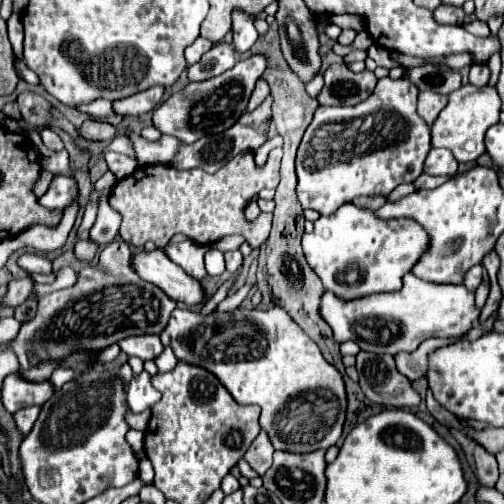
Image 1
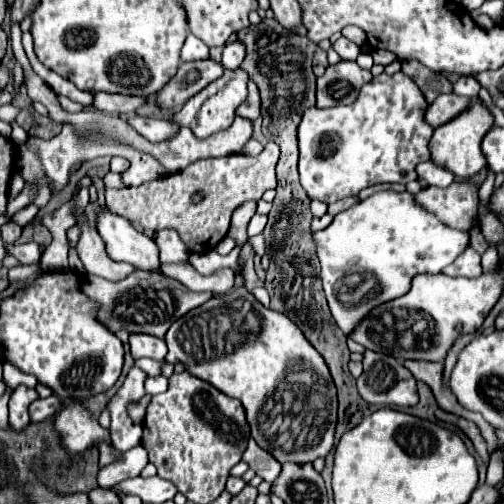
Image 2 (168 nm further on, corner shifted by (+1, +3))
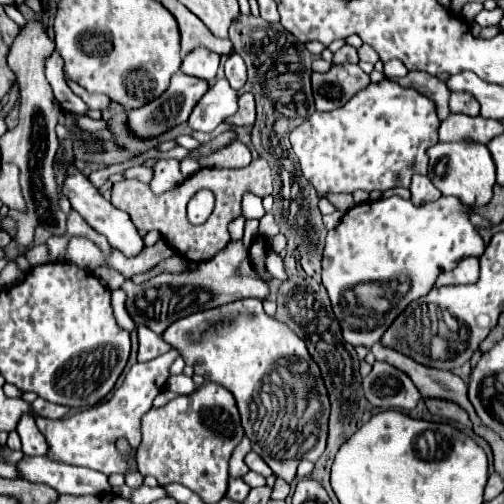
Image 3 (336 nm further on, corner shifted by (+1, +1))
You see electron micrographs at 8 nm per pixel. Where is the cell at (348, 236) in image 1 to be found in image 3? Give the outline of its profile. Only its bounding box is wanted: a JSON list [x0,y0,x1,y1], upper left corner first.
[322,195,484,347]

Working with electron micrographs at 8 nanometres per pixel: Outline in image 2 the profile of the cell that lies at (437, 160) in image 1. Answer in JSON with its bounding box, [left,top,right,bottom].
[418,161,454,187]

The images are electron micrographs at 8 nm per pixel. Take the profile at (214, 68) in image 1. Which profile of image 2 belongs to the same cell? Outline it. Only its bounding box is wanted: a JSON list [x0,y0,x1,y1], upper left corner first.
[156,59,224,109]

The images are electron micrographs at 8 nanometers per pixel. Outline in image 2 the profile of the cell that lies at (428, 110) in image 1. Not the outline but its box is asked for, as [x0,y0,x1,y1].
[426,93,470,129]

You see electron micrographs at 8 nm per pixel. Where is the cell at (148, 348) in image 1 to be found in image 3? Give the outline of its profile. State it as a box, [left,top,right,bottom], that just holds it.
[138,327,172,361]

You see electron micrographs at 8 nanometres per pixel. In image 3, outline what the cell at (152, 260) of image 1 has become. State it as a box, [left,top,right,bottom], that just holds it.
[62,165,144,257]

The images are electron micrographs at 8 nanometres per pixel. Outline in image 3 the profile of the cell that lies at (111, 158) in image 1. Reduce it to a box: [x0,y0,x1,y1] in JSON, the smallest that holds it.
[124,165,150,183]

